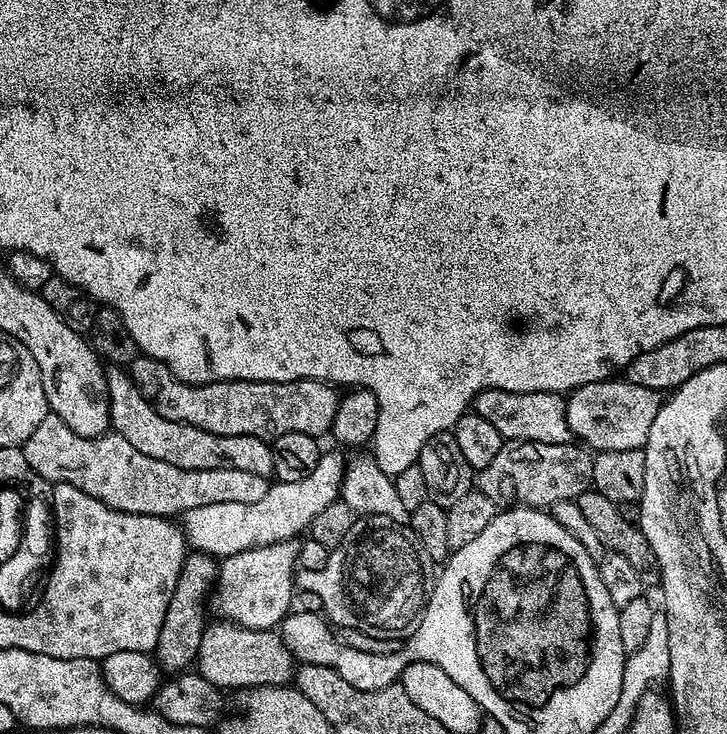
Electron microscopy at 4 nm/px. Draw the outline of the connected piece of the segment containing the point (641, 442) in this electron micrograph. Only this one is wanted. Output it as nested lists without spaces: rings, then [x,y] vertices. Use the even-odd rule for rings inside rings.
[[[627,378],[590,382],[573,388],[566,396],[566,422],[581,445],[596,452],[643,449],[650,438],[650,426],[658,418],[662,396],[657,389],[632,384]]]

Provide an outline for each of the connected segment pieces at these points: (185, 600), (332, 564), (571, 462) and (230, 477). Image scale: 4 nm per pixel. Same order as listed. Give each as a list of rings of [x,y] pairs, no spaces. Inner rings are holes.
[[[189,551],[184,557],[184,565],[178,574],[178,586],[170,594],[170,606],[166,606],[166,622],[162,622],[160,639],[154,649],[154,659],[168,674],[179,674],[191,669],[196,663],[198,646],[202,646],[202,634],[206,627],[204,607],[209,607],[210,593],[215,589],[218,575],[218,560],[205,552]]]
[[[385,516],[363,517],[362,524],[368,529],[363,526],[353,528],[348,539],[342,541],[338,549],[338,555],[342,559],[348,560],[352,556],[352,568],[356,571],[357,580],[356,596],[351,596],[347,586],[343,584],[344,576],[340,573],[340,564],[336,558],[329,559],[328,564],[317,572],[301,571],[298,576],[299,587],[314,590],[314,594],[322,598],[324,612],[333,625],[340,624],[341,629],[357,628],[362,630],[362,634],[370,634],[374,638],[403,642],[414,634],[414,630],[418,630],[418,626],[422,626],[425,592],[434,576],[434,562],[426,555],[426,546],[418,542],[418,534],[414,534],[411,526],[399,524],[394,522],[394,518]],[[380,528],[384,528],[384,532]],[[383,540],[384,576],[376,572],[372,576],[373,581],[368,580],[368,572],[376,568],[375,562],[372,561],[376,552],[372,547]],[[404,548],[413,548],[417,552],[416,565],[413,568],[408,565],[408,552]]]
[[[509,440],[498,450],[490,466],[479,469],[474,484],[486,498],[494,498],[498,506],[513,504],[548,510],[554,502],[575,500],[592,488],[592,457],[587,447],[576,442],[531,444],[525,440]]]
[[[51,414],[42,418],[38,430],[30,434],[22,447],[28,465],[40,475],[41,480],[47,480],[49,485],[78,486],[78,490],[90,494],[90,498],[98,498],[98,502],[130,514],[180,518],[185,512],[198,510],[200,506],[214,506],[216,502],[258,502],[258,498],[266,494],[269,485],[265,477],[243,470],[182,470],[182,466],[170,466],[170,462],[158,462],[158,458],[141,454],[134,450],[134,446],[130,446],[130,442],[126,442],[126,438],[115,434],[82,438],[74,434],[74,430],[70,430],[62,418]]]

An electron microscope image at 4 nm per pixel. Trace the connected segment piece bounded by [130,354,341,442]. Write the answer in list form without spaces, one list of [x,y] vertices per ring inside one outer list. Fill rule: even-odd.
[[[143,354],[131,363],[130,375],[134,386],[152,403],[154,410],[170,422],[198,426],[198,430],[206,430],[210,434],[253,436],[269,442],[282,438],[282,434],[310,434],[320,438],[323,432],[324,435],[331,433],[341,398],[341,393],[333,385],[322,380],[291,380],[285,384],[265,380],[217,380],[211,384],[187,384],[174,378],[162,362]]]

